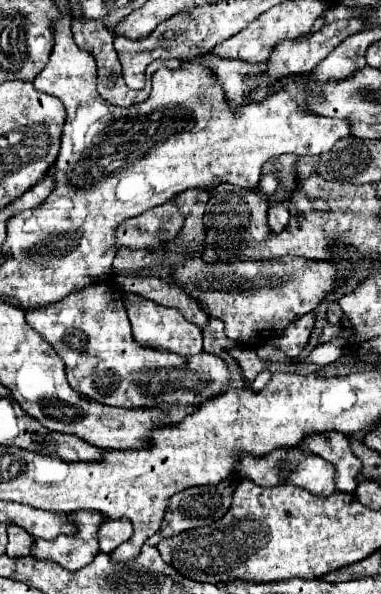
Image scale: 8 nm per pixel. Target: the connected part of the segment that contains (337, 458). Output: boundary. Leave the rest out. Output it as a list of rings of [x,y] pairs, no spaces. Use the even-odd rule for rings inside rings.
[[[311,433],[297,445],[301,451],[319,455],[335,467],[335,487],[343,493],[353,493],[357,487],[363,463],[351,451],[351,441],[343,433]]]

